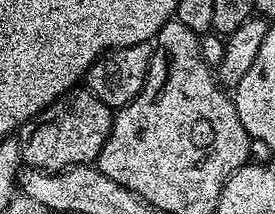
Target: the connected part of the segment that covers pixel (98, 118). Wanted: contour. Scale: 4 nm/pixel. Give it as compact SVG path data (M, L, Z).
M78 86L59 97L53 104L48 104L28 124L21 125L21 159L28 167L37 168L41 172L62 172L63 169L74 168L77 164L92 165L103 150L103 142L107 142L114 115L114 109L99 102L99 98L95 98L95 94L91 94L88 88Z

